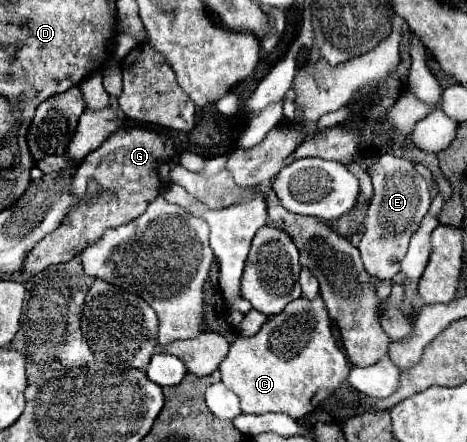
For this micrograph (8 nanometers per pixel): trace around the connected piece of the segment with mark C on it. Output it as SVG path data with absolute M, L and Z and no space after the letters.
M318 296L314 302L306 302L306 298L298 298L290 302L280 314L270 318L258 334L244 338L238 336L236 342L230 346L228 356L220 364L222 382L240 398L240 408L244 414L266 414L266 412L284 412L292 418L302 418L310 414L320 402L330 398L336 388L346 380L350 372L348 358L336 346L332 336L332 326L328 318L328 310Z

